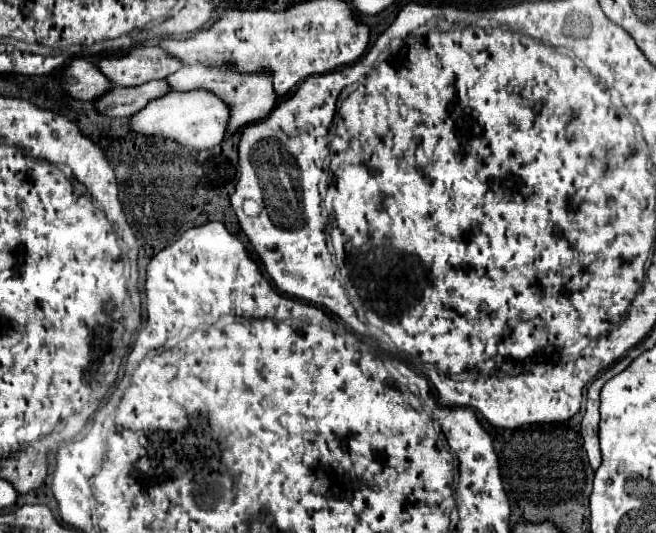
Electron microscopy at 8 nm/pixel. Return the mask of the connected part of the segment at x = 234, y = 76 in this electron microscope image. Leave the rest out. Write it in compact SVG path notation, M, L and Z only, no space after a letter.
M195 64L195 66L189 66L189 68L181 68L175 74L169 74L165 80L169 82L169 92L189 92L189 90L203 88L203 90L211 90L213 94L217 94L229 106L231 116L229 116L229 126L225 130L223 140L231 138L239 128L269 116L269 112L277 104L277 96L273 92L271 78L265 72L239 74L239 72L233 72L233 70L213 70L213 68L207 68L203 64Z

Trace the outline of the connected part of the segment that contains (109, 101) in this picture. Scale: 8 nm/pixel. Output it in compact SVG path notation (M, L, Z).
M155 80L141 86L129 86L129 88L113 86L95 102L95 108L99 114L111 116L111 118L123 118L123 116L135 114L137 110L141 110L141 106L145 106L153 98L161 98L165 92L167 92L165 80Z

